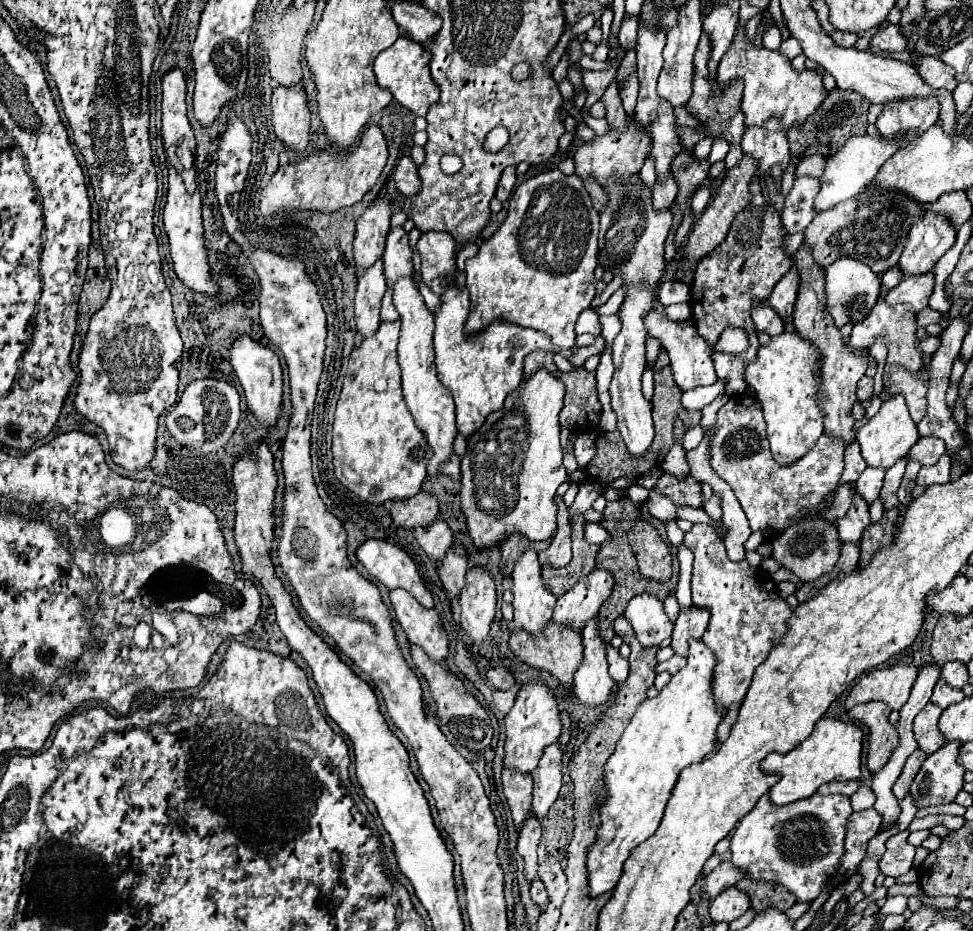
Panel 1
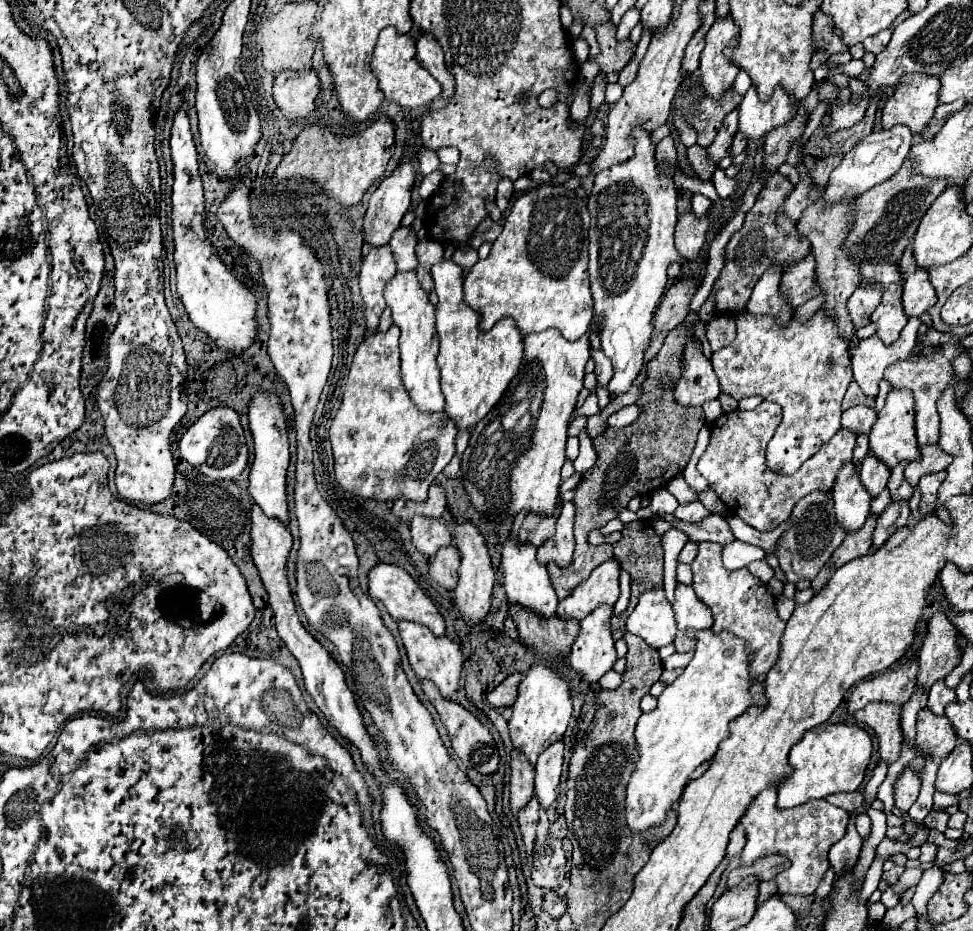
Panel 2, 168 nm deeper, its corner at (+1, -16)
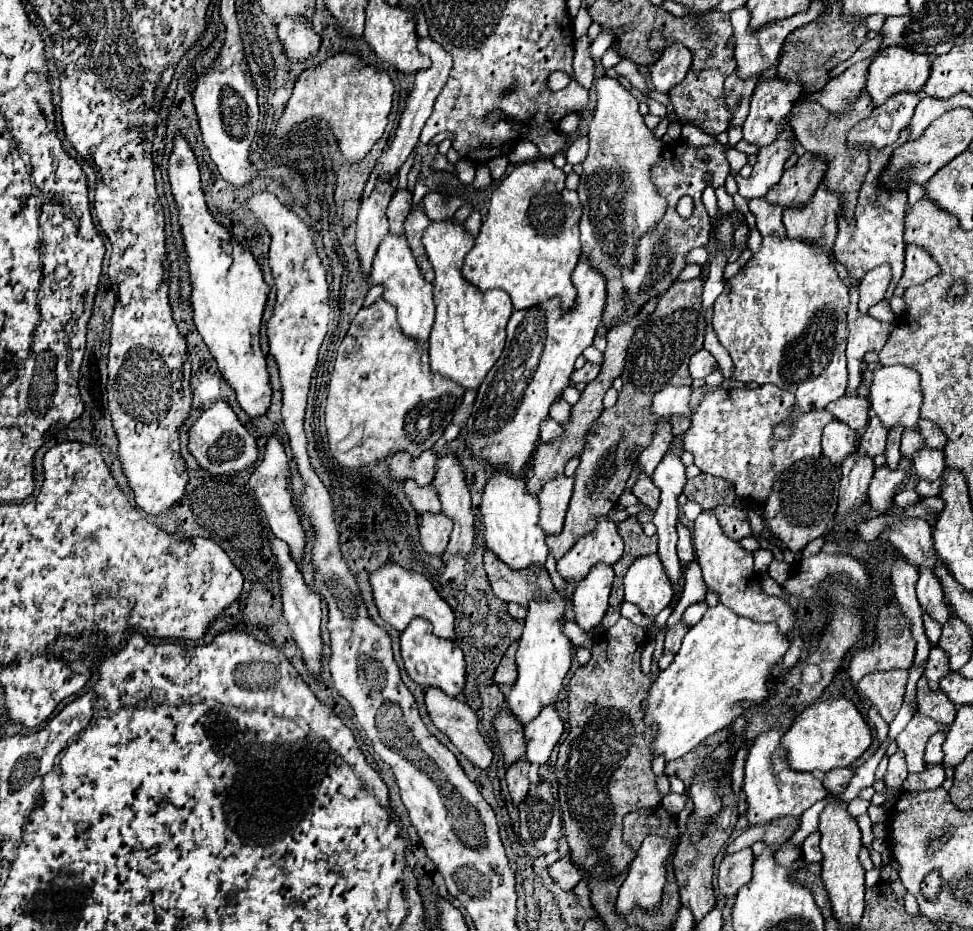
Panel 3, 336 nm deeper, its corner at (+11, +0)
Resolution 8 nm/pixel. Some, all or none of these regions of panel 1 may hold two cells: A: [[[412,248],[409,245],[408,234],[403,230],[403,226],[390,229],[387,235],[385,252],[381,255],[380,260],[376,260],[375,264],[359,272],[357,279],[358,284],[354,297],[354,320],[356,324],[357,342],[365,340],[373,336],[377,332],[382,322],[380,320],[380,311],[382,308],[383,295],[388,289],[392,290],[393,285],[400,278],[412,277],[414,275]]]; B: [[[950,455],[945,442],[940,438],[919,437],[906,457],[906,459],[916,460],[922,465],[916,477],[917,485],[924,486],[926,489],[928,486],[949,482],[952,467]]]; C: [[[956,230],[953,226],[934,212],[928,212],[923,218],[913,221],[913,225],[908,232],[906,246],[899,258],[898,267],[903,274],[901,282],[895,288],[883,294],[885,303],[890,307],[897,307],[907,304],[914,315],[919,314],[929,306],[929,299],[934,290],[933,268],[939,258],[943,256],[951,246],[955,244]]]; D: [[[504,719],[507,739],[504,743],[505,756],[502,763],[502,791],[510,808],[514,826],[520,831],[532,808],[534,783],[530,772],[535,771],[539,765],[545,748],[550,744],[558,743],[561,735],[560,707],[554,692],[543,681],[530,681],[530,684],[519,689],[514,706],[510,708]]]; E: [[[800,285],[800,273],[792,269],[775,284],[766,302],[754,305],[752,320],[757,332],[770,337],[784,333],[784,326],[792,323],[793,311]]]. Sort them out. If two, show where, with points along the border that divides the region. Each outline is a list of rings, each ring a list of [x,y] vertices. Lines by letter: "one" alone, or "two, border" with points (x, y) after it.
A: two, border (380, 259), (384, 274), (388, 288)
B: two, border (947, 453), (933, 465), (922, 466)
C: two, border (931, 272), (917, 275), (904, 277)
D: two, border (503, 769), (513, 769), (529, 774)
E: two, border (767, 301), (766, 303), (785, 323)

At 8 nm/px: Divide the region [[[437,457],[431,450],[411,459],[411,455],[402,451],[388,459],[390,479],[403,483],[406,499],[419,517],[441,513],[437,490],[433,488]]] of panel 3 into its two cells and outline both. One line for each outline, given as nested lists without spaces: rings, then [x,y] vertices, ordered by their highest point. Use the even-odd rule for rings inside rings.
[[[432,450],[423,452],[418,459],[411,459],[411,455],[403,451],[394,454],[388,459],[390,479],[399,483],[412,479],[421,487],[433,485],[437,457]]]
[[[405,480],[403,483],[406,499],[419,517],[425,514],[438,515],[441,513],[441,503],[434,490],[433,485],[421,487],[417,486],[414,480]]]

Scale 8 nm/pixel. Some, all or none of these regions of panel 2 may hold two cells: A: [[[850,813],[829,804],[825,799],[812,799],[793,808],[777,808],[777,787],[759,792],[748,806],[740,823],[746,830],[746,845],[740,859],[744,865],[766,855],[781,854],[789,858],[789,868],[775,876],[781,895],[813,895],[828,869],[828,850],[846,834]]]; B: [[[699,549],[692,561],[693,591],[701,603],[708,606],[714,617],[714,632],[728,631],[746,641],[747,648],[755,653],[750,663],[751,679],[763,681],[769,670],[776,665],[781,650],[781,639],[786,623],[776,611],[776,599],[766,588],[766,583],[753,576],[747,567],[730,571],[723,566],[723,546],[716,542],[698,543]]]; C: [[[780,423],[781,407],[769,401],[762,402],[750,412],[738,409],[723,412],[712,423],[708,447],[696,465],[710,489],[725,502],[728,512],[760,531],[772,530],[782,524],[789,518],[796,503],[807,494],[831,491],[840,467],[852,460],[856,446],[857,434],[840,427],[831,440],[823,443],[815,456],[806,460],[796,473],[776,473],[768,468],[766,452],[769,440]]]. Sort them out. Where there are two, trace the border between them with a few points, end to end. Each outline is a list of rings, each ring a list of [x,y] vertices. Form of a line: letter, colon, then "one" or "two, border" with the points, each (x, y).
A: one
B: one
C: one

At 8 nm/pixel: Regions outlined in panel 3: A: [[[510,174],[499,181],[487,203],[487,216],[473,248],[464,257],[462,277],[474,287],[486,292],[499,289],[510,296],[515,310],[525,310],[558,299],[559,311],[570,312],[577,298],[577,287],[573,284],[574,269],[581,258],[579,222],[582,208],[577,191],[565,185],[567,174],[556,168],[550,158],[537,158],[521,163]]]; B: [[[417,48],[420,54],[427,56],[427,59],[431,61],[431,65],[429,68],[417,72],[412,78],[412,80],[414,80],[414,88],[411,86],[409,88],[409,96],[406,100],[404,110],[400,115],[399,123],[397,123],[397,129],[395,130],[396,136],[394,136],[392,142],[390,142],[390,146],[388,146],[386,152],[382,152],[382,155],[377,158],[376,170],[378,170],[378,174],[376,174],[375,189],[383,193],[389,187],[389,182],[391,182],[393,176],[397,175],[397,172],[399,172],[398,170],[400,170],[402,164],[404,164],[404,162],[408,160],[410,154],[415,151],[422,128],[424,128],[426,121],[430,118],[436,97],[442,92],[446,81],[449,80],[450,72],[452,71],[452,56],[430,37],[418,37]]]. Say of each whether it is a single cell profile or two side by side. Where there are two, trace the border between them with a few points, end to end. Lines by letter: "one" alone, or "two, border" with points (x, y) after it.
A: one
B: one

